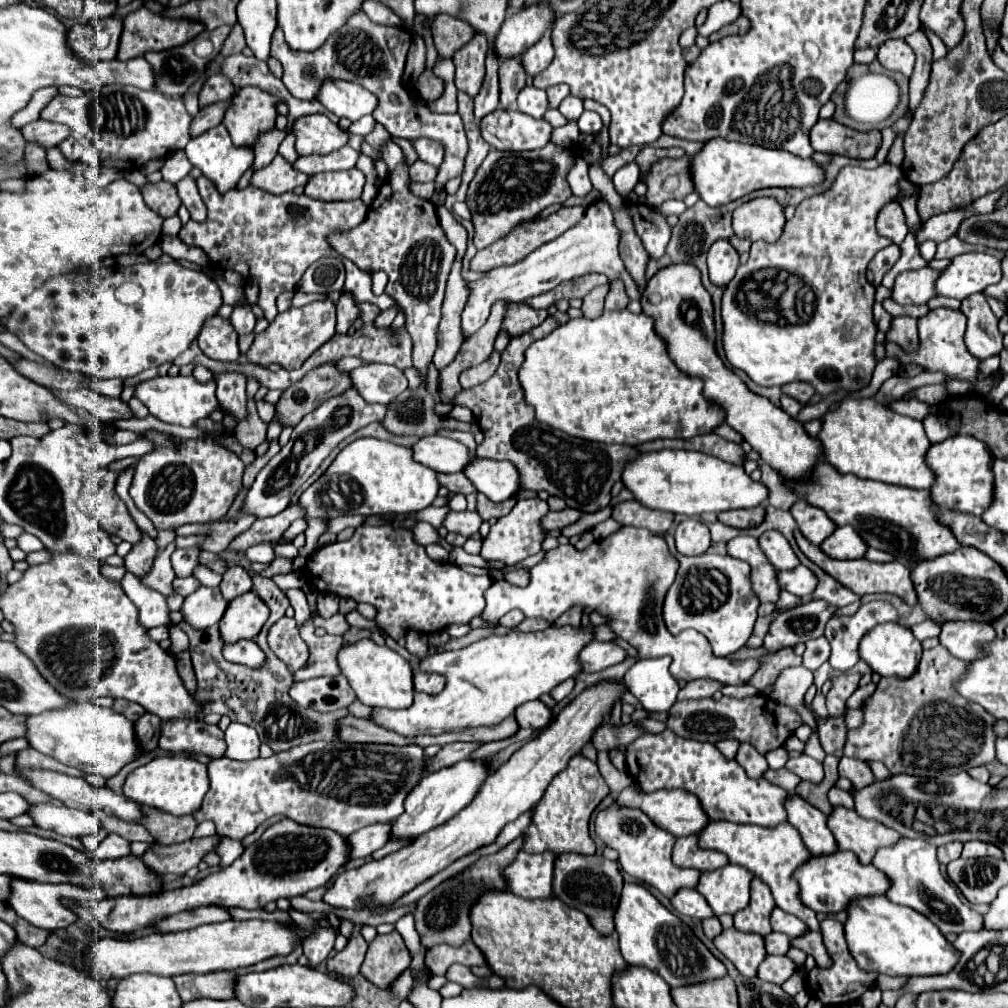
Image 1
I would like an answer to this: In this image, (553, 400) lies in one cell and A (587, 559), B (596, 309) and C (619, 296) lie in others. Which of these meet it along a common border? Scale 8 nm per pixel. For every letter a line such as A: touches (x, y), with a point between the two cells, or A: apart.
A: apart
B: touches (593, 318)
C: touches (614, 310)

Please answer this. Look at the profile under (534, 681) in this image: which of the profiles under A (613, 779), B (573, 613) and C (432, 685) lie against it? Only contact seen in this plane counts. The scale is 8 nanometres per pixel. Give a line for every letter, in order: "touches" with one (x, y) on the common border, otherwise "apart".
A: apart
B: touches (566, 624)
C: touches (436, 673)

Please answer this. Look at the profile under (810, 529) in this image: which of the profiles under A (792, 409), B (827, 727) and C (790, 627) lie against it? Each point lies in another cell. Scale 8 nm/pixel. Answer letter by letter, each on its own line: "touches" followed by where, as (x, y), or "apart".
A: apart
B: apart
C: apart

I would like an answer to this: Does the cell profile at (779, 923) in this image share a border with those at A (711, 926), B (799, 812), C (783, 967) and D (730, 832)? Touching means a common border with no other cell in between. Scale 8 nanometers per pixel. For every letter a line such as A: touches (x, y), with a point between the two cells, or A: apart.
A: apart
B: apart
C: apart
D: touches (795, 915)

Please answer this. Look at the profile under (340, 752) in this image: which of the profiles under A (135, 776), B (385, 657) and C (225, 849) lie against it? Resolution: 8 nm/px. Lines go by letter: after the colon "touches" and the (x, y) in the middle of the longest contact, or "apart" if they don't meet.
A: touches (206, 792)
B: apart
C: touches (230, 838)

